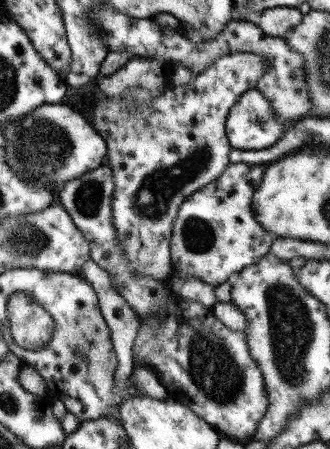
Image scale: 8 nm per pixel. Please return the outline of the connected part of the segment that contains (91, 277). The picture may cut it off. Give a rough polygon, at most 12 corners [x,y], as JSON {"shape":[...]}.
{"shape":[[92,259],[80,267],[109,330],[120,391],[133,369],[140,317]]}

